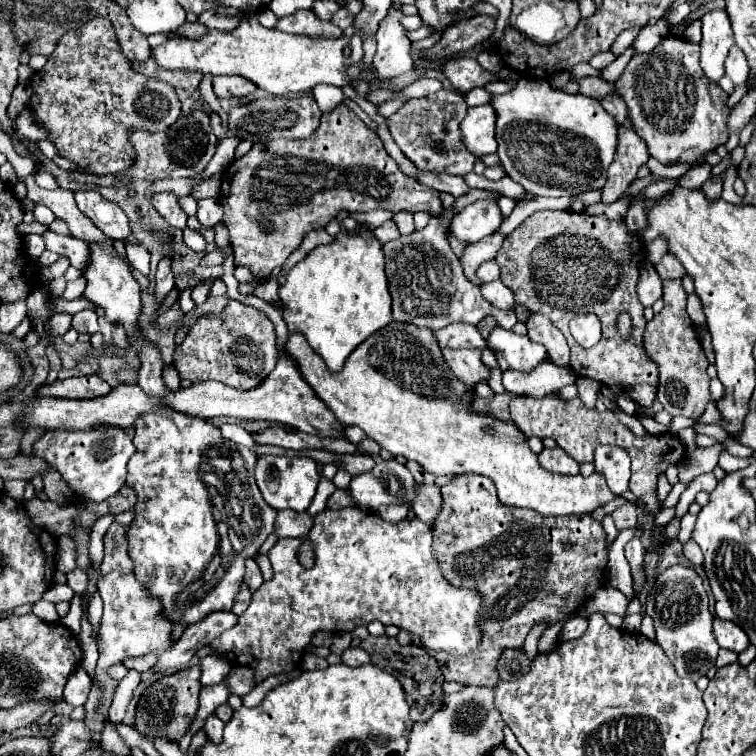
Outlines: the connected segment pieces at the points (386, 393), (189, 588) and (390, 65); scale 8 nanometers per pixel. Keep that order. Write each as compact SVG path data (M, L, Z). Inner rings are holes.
M392 321L384 329L376 331L368 341L360 343L358 349L350 353L342 371L330 371L324 365L324 359L314 353L314 349L304 341L304 335L290 333L288 345L284 345L292 357L296 357L296 367L300 375L312 385L314 393L324 401L324 405L336 415L342 425L358 425L370 439L378 441L382 449L390 451L396 457L406 457L408 461L420 463L428 473L434 475L464 475L478 473L494 481L498 497L504 505L528 507L540 515L570 517L570 515L592 515L598 507L614 501L616 495L610 493L602 475L592 473L590 477L582 475L554 475L544 471L538 465L536 455L528 449L526 437L518 431L514 423L496 419L494 415L472 413L470 407L462 403L462 393L468 389L460 379L448 369L440 347L430 329L416 325Z
M152 411L152 413L146 413L142 415L136 423L134 423L134 445L136 445L136 453L132 455L132 459L128 461L128 477L126 477L126 483L128 487L132 487L138 495L138 501L136 501L136 507L134 507L134 521L130 523L128 527L128 553L134 561L134 573L136 573L136 579L146 587L148 595L152 599L158 599L160 605L162 605L162 615L172 623L172 625L194 625L202 619L206 619L206 615L214 613L214 611L232 611L234 607L234 601L236 601L236 595L240 593L240 587L242 587L242 577L244 577L244 561L246 559L252 559L254 555L258 555L260 551L260 545L266 541L266 537L272 533L274 529L274 521L276 521L276 511L272 507L266 505L266 501L262 499L258 487L256 487L256 481L254 481L254 463L256 463L256 453L246 449L246 447L240 447L228 439L224 439L220 435L220 429L210 425L207 420L203 420L197 417L184 417L184 415L178 415L178 413L172 413L172 411ZM212 447L218 447L216 453L210 453ZM180 593L186 593L186 597L180 597Z
M394 1L390 13L380 23L380 29L376 33L378 51L374 55L374 67L378 71L378 77L382 79L394 79L400 77L414 67L414 55L410 51L412 41L406 37L406 29L402 25L402 3Z

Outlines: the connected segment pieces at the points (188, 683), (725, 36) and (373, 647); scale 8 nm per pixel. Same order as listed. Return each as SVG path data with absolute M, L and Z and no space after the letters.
M188 667L184 671L172 673L162 677L160 681L156 681L154 685L150 685L140 703L138 703L138 713L136 713L136 723L134 727L146 735L148 739L156 739L156 737L170 737L172 741L178 741L190 727L196 709L198 709L198 693L200 693L202 685L200 685L200 667Z
M724 9L710 11L702 17L702 57L700 67L704 75L718 83L724 77L724 61L728 57L728 49L734 45L732 29L728 21L728 13Z
M382 635L382 637L368 637L360 643L360 647L364 651L370 653L372 663L380 669L384 669L386 673L394 675L400 685L404 687L406 699L410 703L410 719L412 721L428 721L432 713L436 713L438 709L442 709L442 683L444 683L444 675L438 669L438 663L432 655L428 655L424 649L410 645L410 647L402 647L398 645L398 641L394 637Z

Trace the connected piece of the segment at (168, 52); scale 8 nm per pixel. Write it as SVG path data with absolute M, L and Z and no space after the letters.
M246 15L232 31L210 29L200 39L188 39L182 35L168 37L160 47L150 51L150 57L170 71L200 71L202 75L240 75L258 85L258 89L284 97L290 93L308 93L318 83L330 83L336 87L348 85L344 47L350 39L290 35L278 29L266 29L258 23L256 15Z

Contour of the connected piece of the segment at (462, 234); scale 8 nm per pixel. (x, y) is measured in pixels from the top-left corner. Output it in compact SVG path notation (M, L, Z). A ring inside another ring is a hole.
M476 201L462 209L450 223L450 237L464 241L466 245L478 243L480 239L492 235L502 223L502 213L496 201Z

